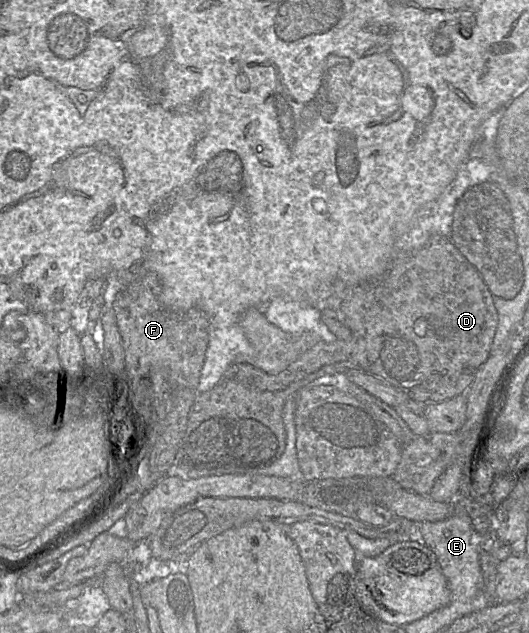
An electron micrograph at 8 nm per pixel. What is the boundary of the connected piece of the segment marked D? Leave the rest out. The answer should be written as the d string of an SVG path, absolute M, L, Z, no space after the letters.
M449 237L430 238L417 252L400 255L382 279L348 288L340 309L352 331L349 341L320 341L277 374L266 373L248 363L233 364L213 388L198 393L175 464L194 469L239 468L247 471L272 465L282 456L286 446L283 408L287 400L313 380L348 369L359 369L380 378L422 404L465 395L477 369L490 354L498 324L493 298L480 273Z

